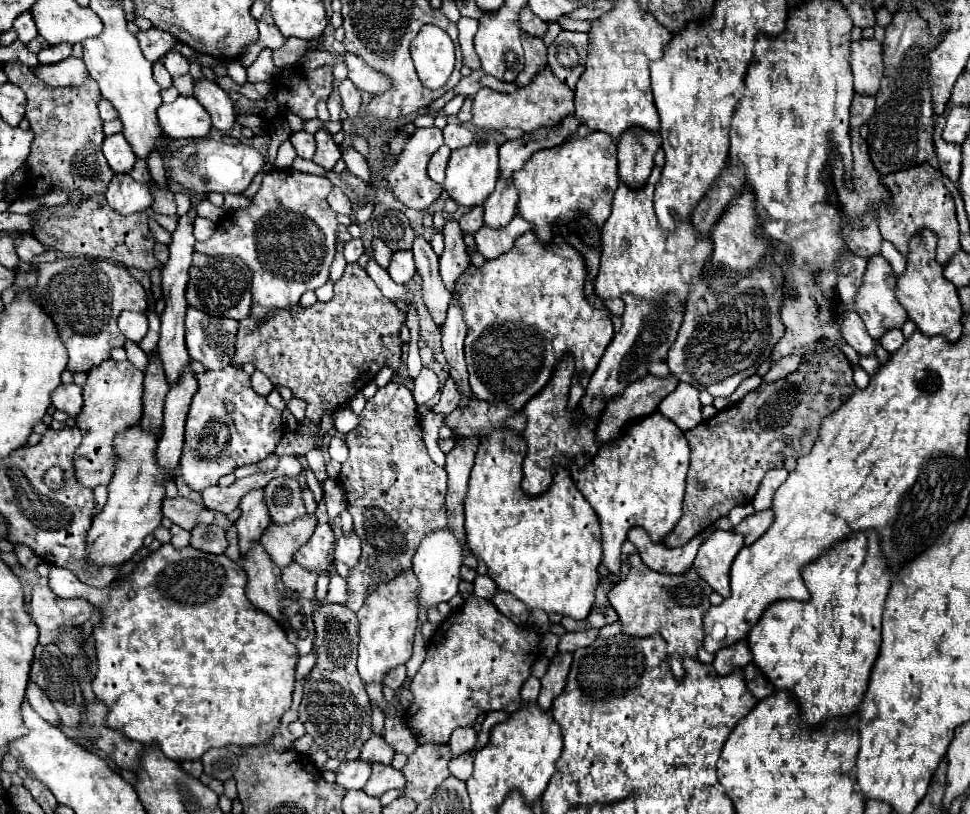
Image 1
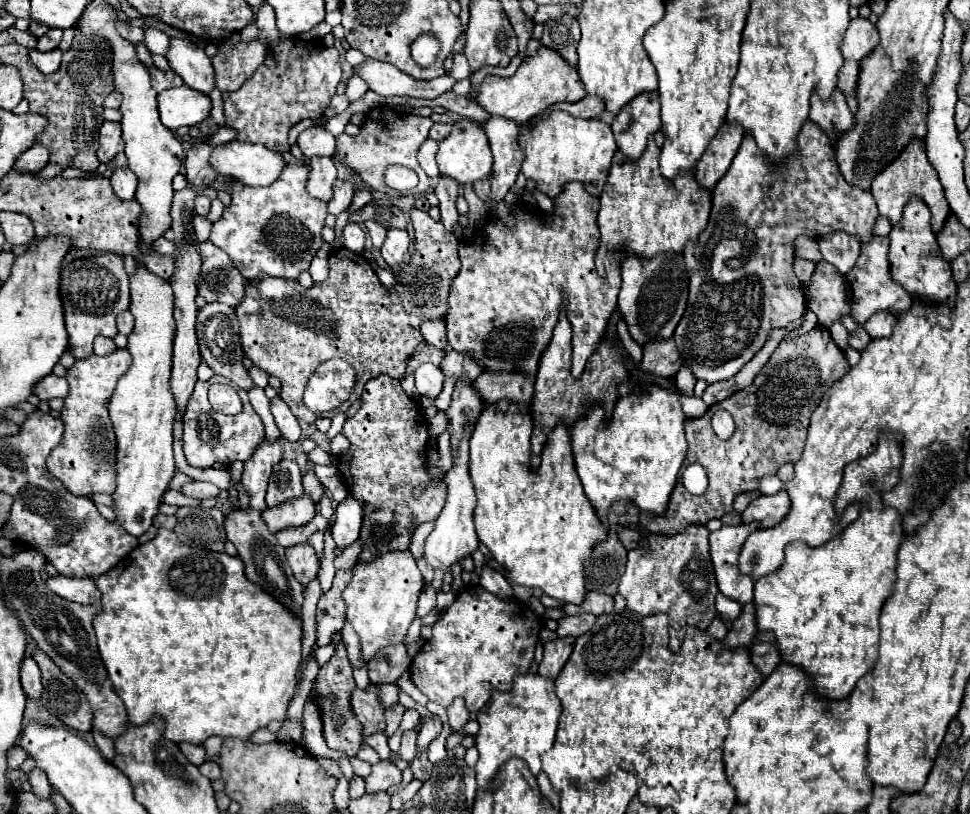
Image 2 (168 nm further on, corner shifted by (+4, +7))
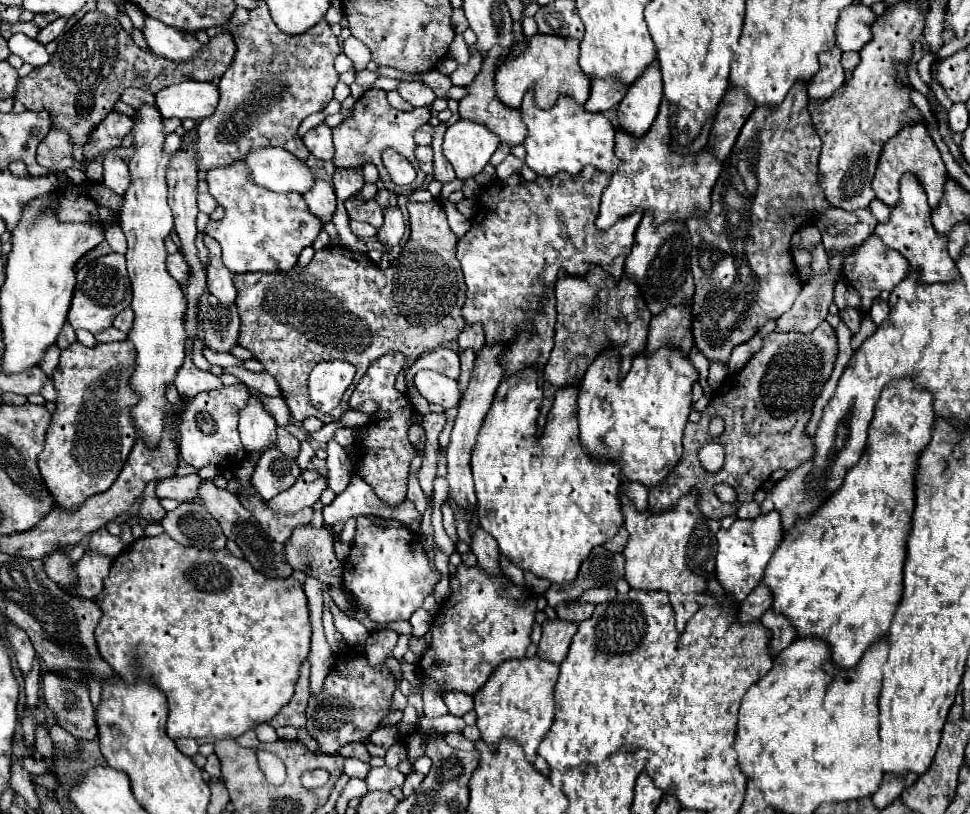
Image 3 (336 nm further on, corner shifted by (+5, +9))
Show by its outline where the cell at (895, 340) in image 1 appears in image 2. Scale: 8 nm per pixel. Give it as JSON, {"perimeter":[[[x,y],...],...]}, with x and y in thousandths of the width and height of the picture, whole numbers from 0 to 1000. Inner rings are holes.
{"perimeter":[[[914,381],[902,383],[898,393],[892,396],[892,405],[896,408],[898,415],[914,415],[921,408],[921,400],[923,400],[923,388]]]}

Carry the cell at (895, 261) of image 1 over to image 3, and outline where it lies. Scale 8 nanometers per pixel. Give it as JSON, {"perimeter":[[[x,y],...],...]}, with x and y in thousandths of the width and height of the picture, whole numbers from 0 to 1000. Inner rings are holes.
{"perimeter":[[[901,243],[901,246],[897,248],[897,260],[903,265],[905,273],[911,273],[913,268],[918,268],[918,256],[915,256],[911,248],[907,248],[905,243]]]}

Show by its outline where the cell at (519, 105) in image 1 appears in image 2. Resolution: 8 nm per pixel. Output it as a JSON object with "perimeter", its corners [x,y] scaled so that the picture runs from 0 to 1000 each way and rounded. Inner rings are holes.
{"perimeter":[[[556,57],[554,66],[541,71],[527,96],[500,93],[492,118],[492,128],[508,143],[519,143],[531,147],[533,152],[541,152],[547,145],[560,140],[566,130],[574,125],[597,125],[603,115],[605,113],[601,111],[601,101],[597,101],[595,84],[587,81],[585,74],[578,71],[572,61]]]}

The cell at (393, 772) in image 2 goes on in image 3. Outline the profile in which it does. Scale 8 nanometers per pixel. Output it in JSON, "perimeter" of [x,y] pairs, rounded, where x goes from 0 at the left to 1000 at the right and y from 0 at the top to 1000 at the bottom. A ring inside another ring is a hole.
{"perimeter":[[[394,941],[394,943],[381,946],[381,951],[377,953],[377,963],[379,963],[379,971],[404,971],[406,966],[414,966],[416,956],[419,953],[414,948]]]}

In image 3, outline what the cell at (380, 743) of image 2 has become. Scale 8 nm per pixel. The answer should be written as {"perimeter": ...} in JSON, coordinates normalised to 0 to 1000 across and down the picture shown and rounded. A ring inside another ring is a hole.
{"perimeter":[[[392,892],[388,894],[384,902],[381,902],[381,912],[388,914],[388,916],[394,916],[394,919],[402,919],[406,912],[410,912],[410,902],[408,902],[408,894],[398,894],[398,892]]]}

